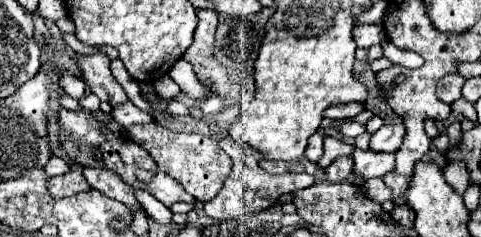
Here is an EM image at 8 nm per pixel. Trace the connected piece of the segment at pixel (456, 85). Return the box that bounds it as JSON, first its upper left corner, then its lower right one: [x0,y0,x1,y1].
[437,74,465,104]

